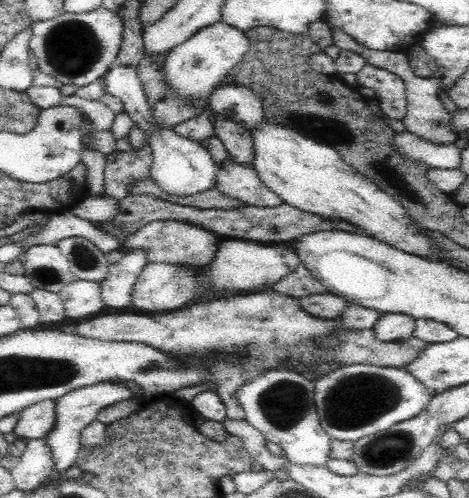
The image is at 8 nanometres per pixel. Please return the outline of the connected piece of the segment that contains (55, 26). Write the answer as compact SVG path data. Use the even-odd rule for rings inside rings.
M100 5L92 12L63 12L50 20L33 22L29 42L30 52L37 57L39 69L62 84L86 86L102 77L115 64L123 39L123 21Z

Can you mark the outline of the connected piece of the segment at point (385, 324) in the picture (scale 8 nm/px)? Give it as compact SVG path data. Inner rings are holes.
M382 313L374 324L374 335L382 342L402 342L413 336L415 318L407 314Z

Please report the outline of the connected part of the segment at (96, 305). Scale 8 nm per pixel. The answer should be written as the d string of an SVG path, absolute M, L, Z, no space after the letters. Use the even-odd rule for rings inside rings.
M76 280L64 286L59 295L64 305L64 316L74 318L74 320L106 310L98 282Z

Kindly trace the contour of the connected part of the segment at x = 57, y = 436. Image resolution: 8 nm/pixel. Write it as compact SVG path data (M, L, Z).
M111 382L91 384L84 388L76 389L64 394L55 400L56 422L51 431L45 436L45 443L49 446L49 451L53 460L53 470L51 474L62 474L68 468L76 465L78 452L81 448L81 432L96 419L96 416L107 406L116 404L121 400L136 397L138 394L122 386Z

